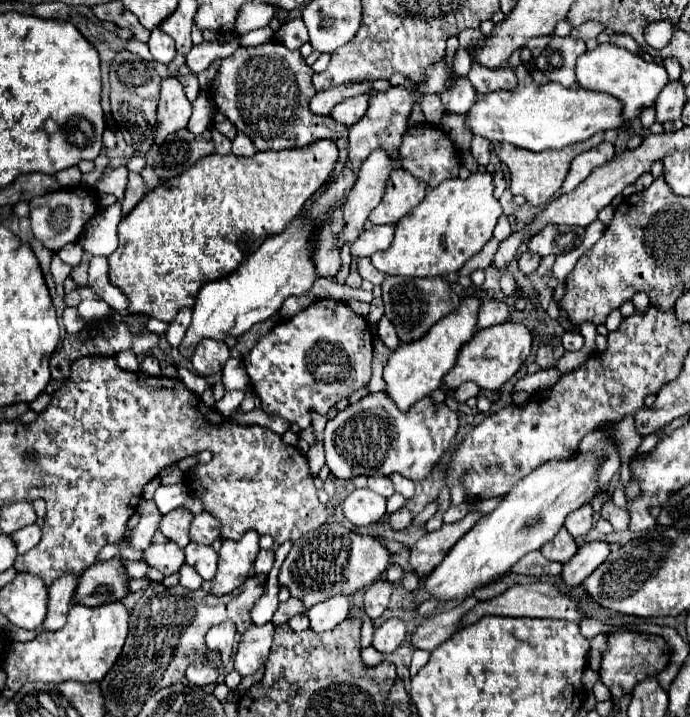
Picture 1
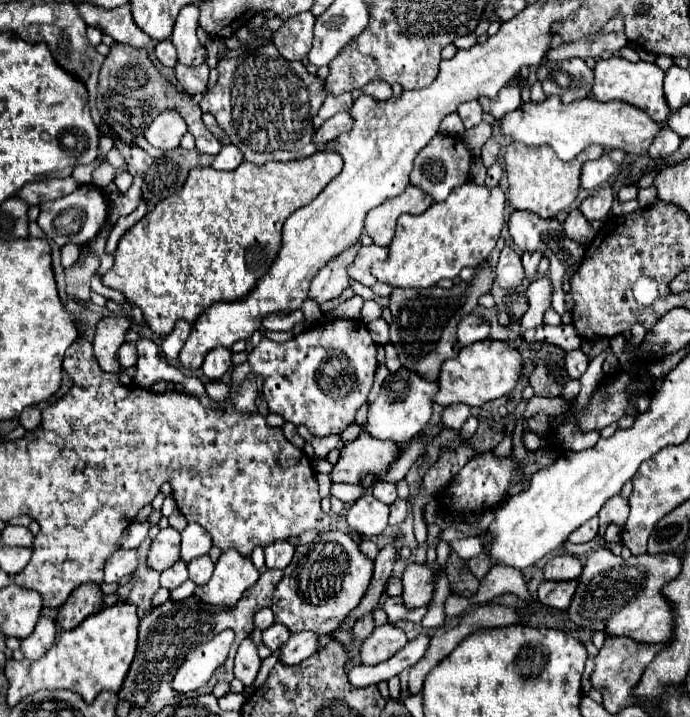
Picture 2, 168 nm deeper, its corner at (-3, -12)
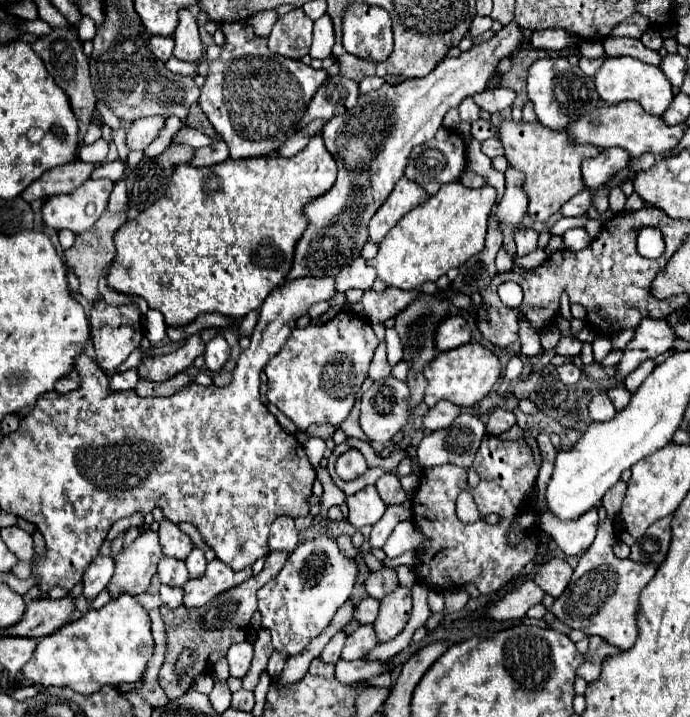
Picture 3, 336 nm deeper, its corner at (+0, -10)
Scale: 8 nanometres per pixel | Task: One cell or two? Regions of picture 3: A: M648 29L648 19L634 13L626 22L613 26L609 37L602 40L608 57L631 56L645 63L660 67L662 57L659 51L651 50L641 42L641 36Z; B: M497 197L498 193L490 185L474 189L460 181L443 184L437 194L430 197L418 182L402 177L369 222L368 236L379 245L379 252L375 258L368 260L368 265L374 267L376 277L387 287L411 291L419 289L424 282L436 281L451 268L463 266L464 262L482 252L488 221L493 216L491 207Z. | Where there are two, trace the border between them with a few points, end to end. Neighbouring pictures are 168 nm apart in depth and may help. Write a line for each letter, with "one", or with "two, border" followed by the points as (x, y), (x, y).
A: two, border (609, 37), (629, 36), (640, 38)
B: two, border (429, 196), (420, 205), (408, 212), (378, 242), (379, 244)

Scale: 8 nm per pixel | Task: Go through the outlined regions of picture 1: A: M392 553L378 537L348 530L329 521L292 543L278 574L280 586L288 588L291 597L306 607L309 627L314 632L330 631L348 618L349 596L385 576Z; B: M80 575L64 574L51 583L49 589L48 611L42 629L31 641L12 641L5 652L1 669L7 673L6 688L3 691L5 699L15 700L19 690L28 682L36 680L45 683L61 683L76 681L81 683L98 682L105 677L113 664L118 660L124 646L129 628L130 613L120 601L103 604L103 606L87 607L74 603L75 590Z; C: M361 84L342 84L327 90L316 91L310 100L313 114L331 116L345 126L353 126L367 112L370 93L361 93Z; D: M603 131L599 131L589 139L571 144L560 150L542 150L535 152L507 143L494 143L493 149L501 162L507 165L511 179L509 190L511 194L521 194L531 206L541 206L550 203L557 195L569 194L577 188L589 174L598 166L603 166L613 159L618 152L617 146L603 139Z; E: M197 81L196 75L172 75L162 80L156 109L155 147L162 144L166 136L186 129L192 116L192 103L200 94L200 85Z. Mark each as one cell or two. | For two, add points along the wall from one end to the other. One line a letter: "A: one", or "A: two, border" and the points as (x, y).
A: two, border (349, 595), (332, 595), (307, 608)
B: two, border (73, 602), (67, 612), (66, 621), (61, 627), (53, 630), (41, 630)
C: two, border (359, 93), (337, 103), (328, 114)
D: two, border (604, 141), (595, 147), (582, 151), (569, 164), (568, 171), (560, 185), (559, 193)
E: two, border (177, 76), (186, 98), (191, 103)

